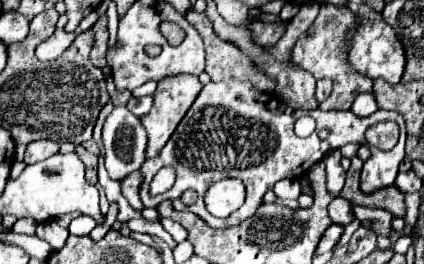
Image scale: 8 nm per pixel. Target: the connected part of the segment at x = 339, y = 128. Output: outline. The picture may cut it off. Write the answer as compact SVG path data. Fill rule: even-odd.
M239 80L209 82L203 86L201 94L193 102L193 106L189 108L185 118L179 122L177 130L173 132L173 136L169 138L165 148L155 158L147 160L139 168L139 172L143 174L143 182L139 186L139 196L141 196L143 206L147 206L147 208L155 208L161 200L171 200L175 210L191 210L201 220L205 220L211 228L231 228L231 226L241 224L241 220L247 220L249 216L253 216L253 212L257 212L257 208L263 204L265 192L273 190L275 182L279 182L283 178L299 178L299 176L307 174L323 156L327 156L327 152L341 148L349 142L365 144L365 130L369 126L373 126L377 122L385 122L385 120L397 122L401 136L393 150L383 152L379 148L373 148L373 158L364 162L360 175L360 186L365 188L365 192L373 192L373 190L391 186L395 182L397 168L399 168L401 160L405 158L407 138L406 125L399 112L377 110L375 114L365 116L365 118L355 116L351 110L323 112L323 110L315 108L311 112L303 112L303 110L293 110L293 108L285 106L283 102L279 102L277 96L273 96L269 92L257 92L249 82L239 82ZM305 114L311 114L317 120L317 128L311 136L299 138L293 132L293 124L297 122L297 118L301 118ZM321 128L329 130L327 140L321 140L317 136L317 132ZM163 166L173 166L177 170L177 182L169 192L165 192L161 196L151 196L149 182ZM219 178L239 178L239 180L243 180L243 184L247 188L245 204L239 210L235 210L233 214L229 214L227 218L211 216L203 204L205 190L209 188L209 184L215 184ZM185 190L195 190L199 194L195 204L185 206L179 202L179 196Z

